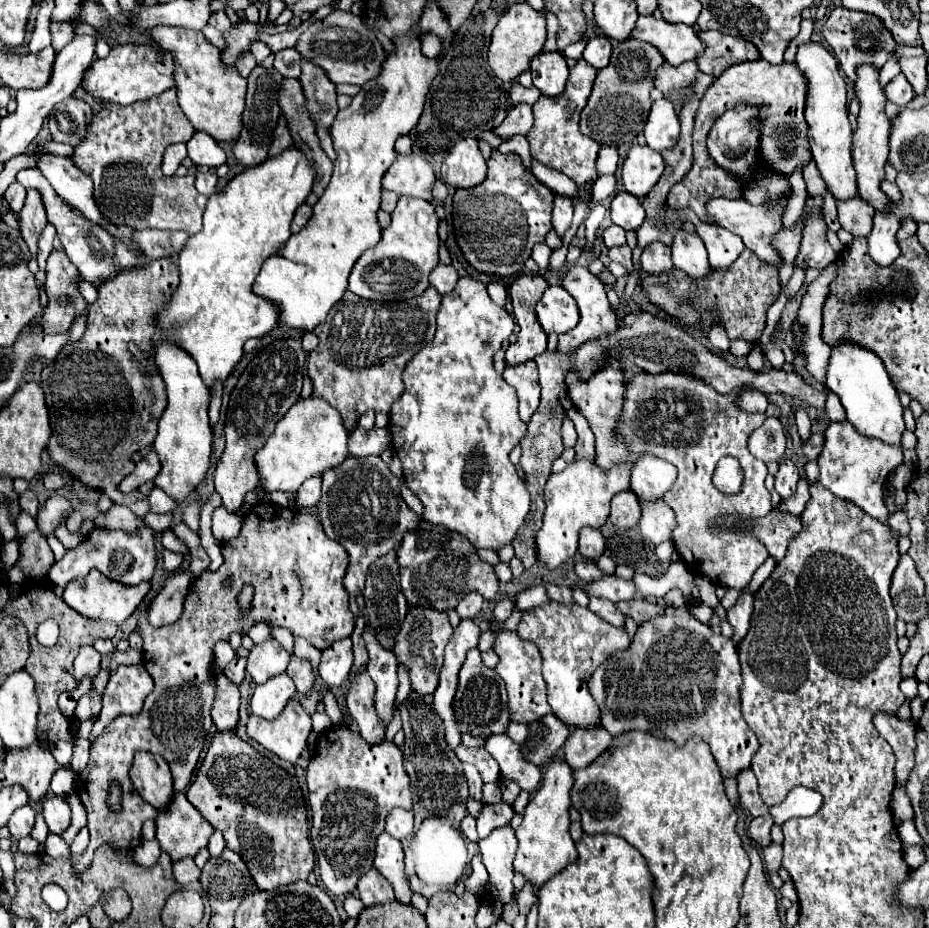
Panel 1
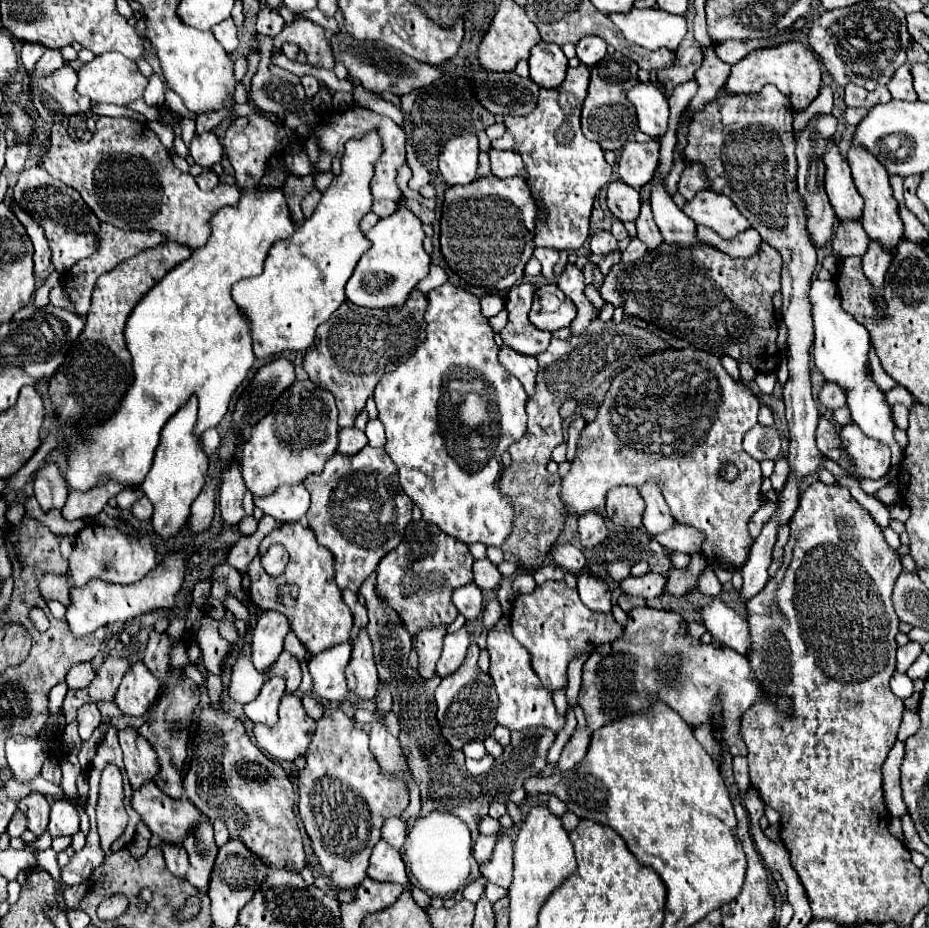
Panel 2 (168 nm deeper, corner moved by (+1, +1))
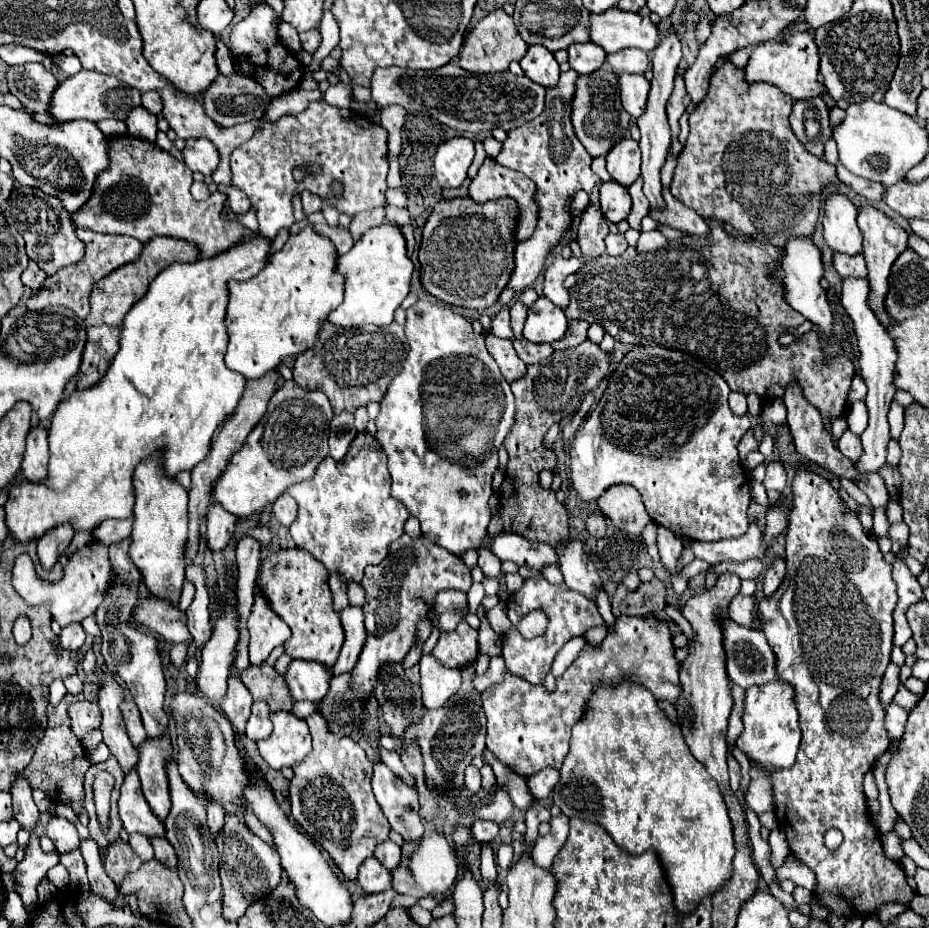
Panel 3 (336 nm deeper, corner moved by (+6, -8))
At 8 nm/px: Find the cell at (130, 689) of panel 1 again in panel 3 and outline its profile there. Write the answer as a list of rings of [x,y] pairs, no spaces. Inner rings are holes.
[[[130,696],[124,698],[120,710],[122,710],[122,716],[124,716],[124,724],[126,724],[128,736],[130,736],[130,740],[134,742],[134,746],[138,746],[138,744],[146,738],[146,730],[144,730],[144,726],[142,726],[140,710],[138,710],[136,702],[134,702]]]

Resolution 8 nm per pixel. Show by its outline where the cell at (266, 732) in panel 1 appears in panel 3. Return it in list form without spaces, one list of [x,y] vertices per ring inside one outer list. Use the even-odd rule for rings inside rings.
[[[272,712],[270,720],[274,724],[272,734],[256,742],[260,756],[274,770],[302,762],[312,750],[312,738],[306,722],[296,718],[292,712]]]

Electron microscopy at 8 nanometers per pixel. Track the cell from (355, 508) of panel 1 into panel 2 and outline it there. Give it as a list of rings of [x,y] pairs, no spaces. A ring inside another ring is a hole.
[[[367,445],[353,457],[335,453],[327,459],[323,471],[307,475],[303,485],[311,493],[311,507],[307,511],[309,529],[333,553],[339,589],[357,593],[381,557],[399,545],[411,521],[413,503],[399,489],[395,463],[387,457],[385,449]]]

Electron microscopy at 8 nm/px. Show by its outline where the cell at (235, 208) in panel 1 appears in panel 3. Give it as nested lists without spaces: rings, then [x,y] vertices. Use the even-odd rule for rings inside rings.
[[[250,236],[244,238],[242,242],[230,246],[230,250],[224,250],[222,254],[216,254],[214,258],[198,258],[192,264],[172,264],[166,270],[162,270],[154,282],[150,284],[148,292],[144,298],[140,298],[130,312],[124,318],[124,326],[122,326],[122,334],[120,334],[120,350],[112,362],[112,366],[106,372],[106,378],[102,378],[102,382],[98,382],[98,386],[92,386],[90,390],[82,390],[82,392],[74,392],[66,402],[62,402],[58,406],[58,410],[52,416],[52,424],[50,424],[50,432],[48,432],[48,442],[50,442],[50,466],[48,466],[48,480],[44,484],[32,484],[32,482],[22,482],[20,486],[14,486],[10,490],[8,502],[4,506],[6,510],[6,524],[8,530],[14,534],[14,538],[18,538],[22,544],[28,544],[32,538],[40,538],[44,534],[44,530],[50,530],[62,522],[72,522],[76,530],[92,530],[96,524],[100,524],[106,518],[128,518],[132,516],[134,510],[134,484],[132,484],[132,474],[134,468],[148,458],[152,452],[158,450],[166,450],[164,456],[164,466],[166,472],[170,476],[176,476],[180,470],[192,470],[198,462],[202,462],[206,458],[206,454],[210,452],[210,440],[216,432],[216,428],[230,418],[230,414],[234,414],[244,388],[246,388],[246,378],[242,378],[242,374],[234,374],[234,370],[230,370],[224,362],[224,354],[226,354],[226,344],[228,344],[228,334],[226,334],[226,326],[224,326],[224,316],[226,316],[226,306],[228,306],[228,282],[234,280],[250,280],[254,278],[268,262],[270,258],[270,248],[272,248],[272,240],[266,236]]]

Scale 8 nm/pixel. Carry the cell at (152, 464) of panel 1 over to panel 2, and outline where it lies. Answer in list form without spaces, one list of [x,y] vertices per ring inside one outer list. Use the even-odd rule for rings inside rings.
[[[109,481],[101,487],[95,487],[91,491],[85,491],[85,493],[69,491],[67,503],[61,509],[61,513],[67,521],[75,521],[75,519],[83,519],[83,517],[95,517],[97,513],[101,513],[105,509],[109,499],[115,497],[119,491],[121,491],[119,485],[115,485],[113,481]]]

